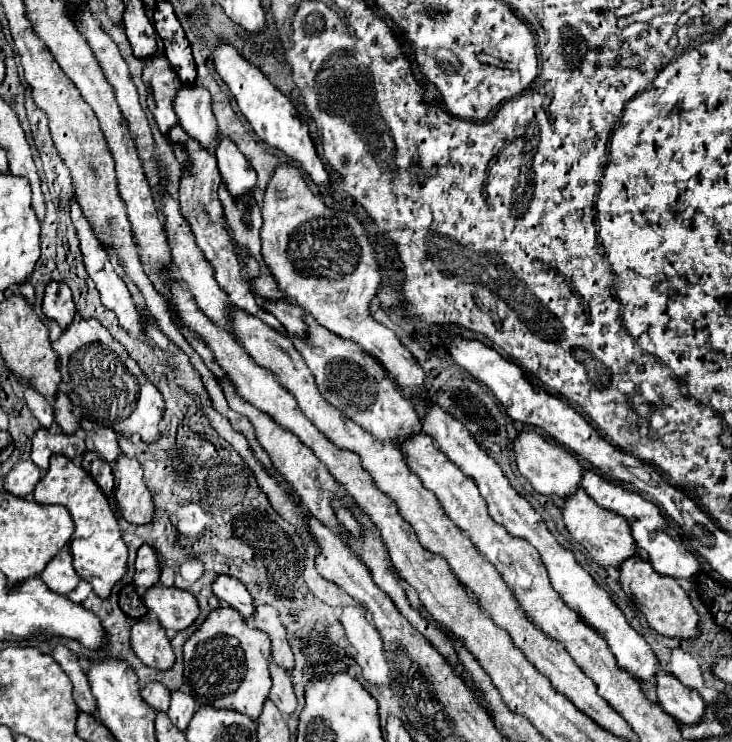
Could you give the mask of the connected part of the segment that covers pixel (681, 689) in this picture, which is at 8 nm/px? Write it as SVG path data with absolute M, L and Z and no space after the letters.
M659 669L657 679L657 701L665 713L683 725L697 725L705 713L705 701L695 689L685 687L671 673Z

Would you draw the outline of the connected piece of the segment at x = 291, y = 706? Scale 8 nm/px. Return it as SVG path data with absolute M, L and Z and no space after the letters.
M269 665L269 671L271 671L271 679L273 679L273 687L271 687L271 693L269 693L269 699L277 705L277 709L289 717L295 709L297 709L297 699L295 699L295 693L293 693L293 685L291 685L291 679L289 679L289 673L283 671L279 665Z

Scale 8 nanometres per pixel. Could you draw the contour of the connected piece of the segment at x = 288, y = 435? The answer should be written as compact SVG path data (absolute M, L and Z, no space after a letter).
M183 329L181 333L183 333L185 339L193 345L193 349L201 355L201 359L203 359L205 365L213 371L213 375L215 375L219 381L223 381L221 387L223 387L223 391L225 391L225 397L227 397L227 401L229 401L229 407L235 409L237 413L249 417L249 421L253 423L253 427L255 427L255 431L257 431L257 441L259 441L259 445L267 451L267 455L271 457L275 469L285 477L285 481L289 481L289 485L293 485L293 491L297 491L297 495L301 497L303 505L311 511L311 515L315 515L319 521L323 521L329 529L341 531L343 527L341 527L341 523L337 521L337 517L335 517L335 513L333 513L331 497L341 497L341 499L345 499L345 489L341 489L341 485L337 485L337 481L329 475L329 471L325 469L325 465L323 465L323 463L311 453L311 449L305 447L291 431L281 429L269 415L265 415L263 411L255 409L251 403L247 403L245 399L241 399L241 397L235 393L235 389L229 385L229 381L225 379L225 375L223 375L221 369L217 367L217 363L215 363L215 359L213 359L213 353L205 347L203 341L197 341L197 335L189 333L187 329Z

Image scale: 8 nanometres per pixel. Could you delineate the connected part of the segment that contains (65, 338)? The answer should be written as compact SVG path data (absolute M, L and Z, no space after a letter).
M73 321L53 343L53 349L61 357L61 389L87 419L97 421L99 425L109 425L117 433L139 433L147 443L157 441L159 421L165 407L163 397L101 321Z

